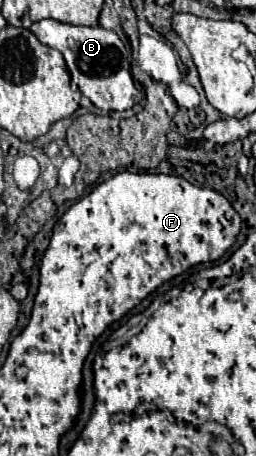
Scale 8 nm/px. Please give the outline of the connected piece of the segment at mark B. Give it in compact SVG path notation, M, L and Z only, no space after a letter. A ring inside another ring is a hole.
M43 19L29 27L37 35L43 45L49 45L63 53L69 73L79 75L77 87L79 91L93 101L95 107L103 111L125 111L131 109L141 99L141 91L135 87L131 77L131 65L125 57L123 41L113 33L99 25L95 27L77 27L69 23L61 23L55 19Z

